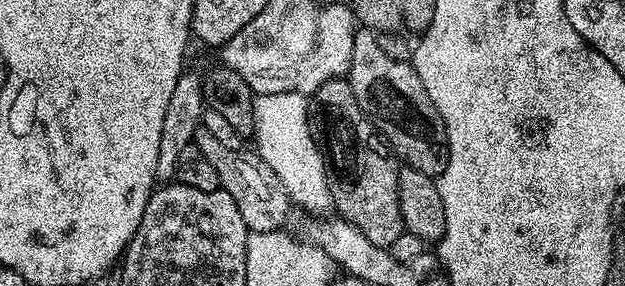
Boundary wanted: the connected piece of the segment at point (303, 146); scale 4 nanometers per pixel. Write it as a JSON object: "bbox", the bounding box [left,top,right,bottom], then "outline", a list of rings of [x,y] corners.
{"bbox":[256,92,333,216],"outline":[[[295,92],[256,95],[256,138],[256,149],[263,152],[266,164],[281,175],[281,183],[289,193],[290,203],[294,207],[302,206],[303,209],[317,214],[316,216],[324,215],[332,207],[333,198],[329,195],[323,156],[309,127],[309,104],[306,95]]]}

